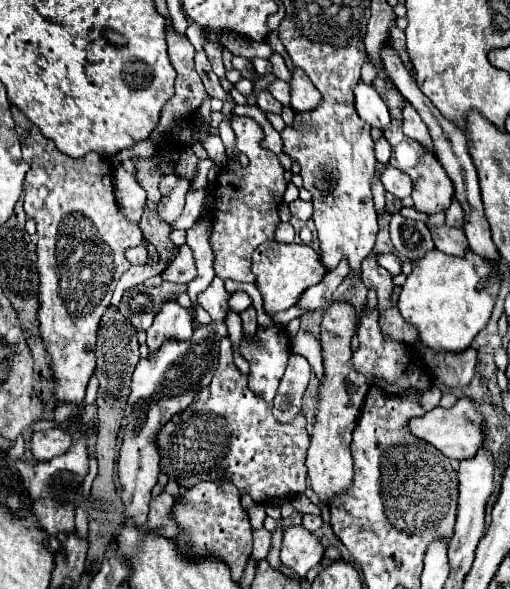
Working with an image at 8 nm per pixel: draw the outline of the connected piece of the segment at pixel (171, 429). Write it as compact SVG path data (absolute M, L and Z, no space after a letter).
M225 337L219 347L219 367L211 385L201 389L189 409L169 421L157 435L161 471L183 487L227 475L239 493L249 493L255 503L303 493L309 447L305 417L295 417L291 423L279 423L271 413L273 403L255 395L247 387L247 377L233 365L231 341Z

